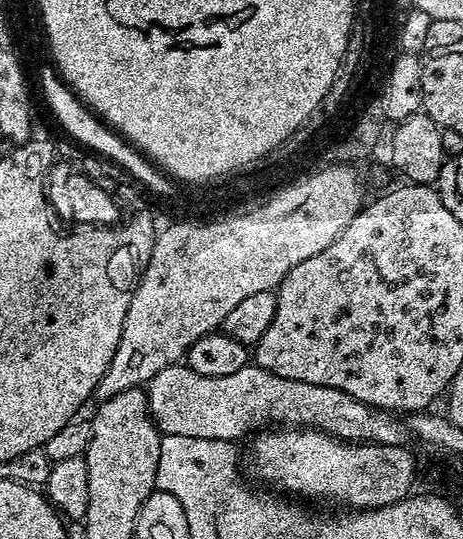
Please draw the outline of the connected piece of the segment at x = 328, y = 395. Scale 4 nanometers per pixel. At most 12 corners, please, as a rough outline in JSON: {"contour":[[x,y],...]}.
{"contour":[[255,364],[167,366],[146,383],[161,435],[307,428],[404,446],[405,423]]}

